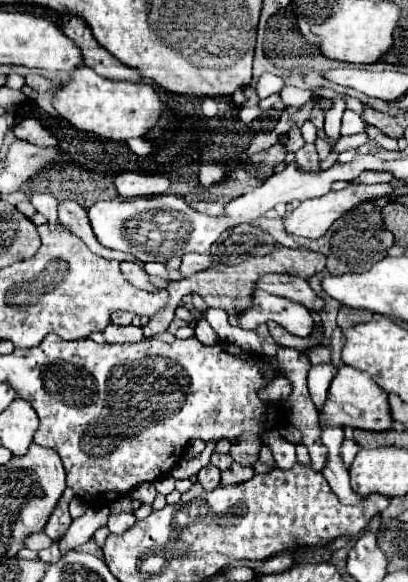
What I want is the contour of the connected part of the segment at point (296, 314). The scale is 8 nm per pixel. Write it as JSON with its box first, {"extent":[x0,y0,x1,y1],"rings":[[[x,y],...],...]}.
{"extent":[239,290,313,338],"rings":[[[257,290],[253,296],[253,306],[239,316],[239,328],[255,330],[267,320],[277,322],[293,336],[305,338],[313,332],[311,312],[305,306],[291,302],[287,298]]]}

